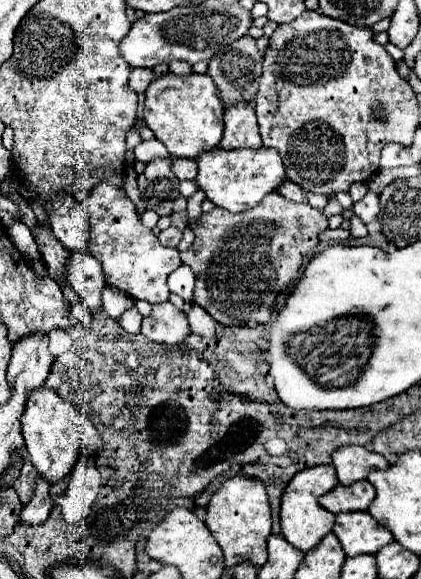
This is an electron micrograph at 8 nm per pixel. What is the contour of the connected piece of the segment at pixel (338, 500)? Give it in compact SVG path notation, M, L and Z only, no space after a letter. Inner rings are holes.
M359 480L351 486L337 484L331 492L327 492L319 498L319 504L329 512L339 514L339 512L367 510L369 504L373 502L373 498L375 498L375 490L369 484L369 480Z

